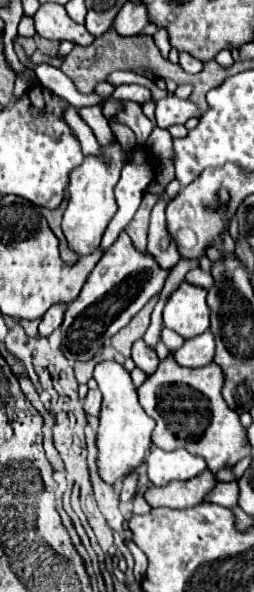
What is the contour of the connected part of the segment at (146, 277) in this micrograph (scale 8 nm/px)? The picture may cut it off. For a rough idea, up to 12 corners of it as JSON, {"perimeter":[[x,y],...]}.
{"perimeter":[[128,236],[106,250],[62,322],[62,352],[92,360],[168,274]]}

